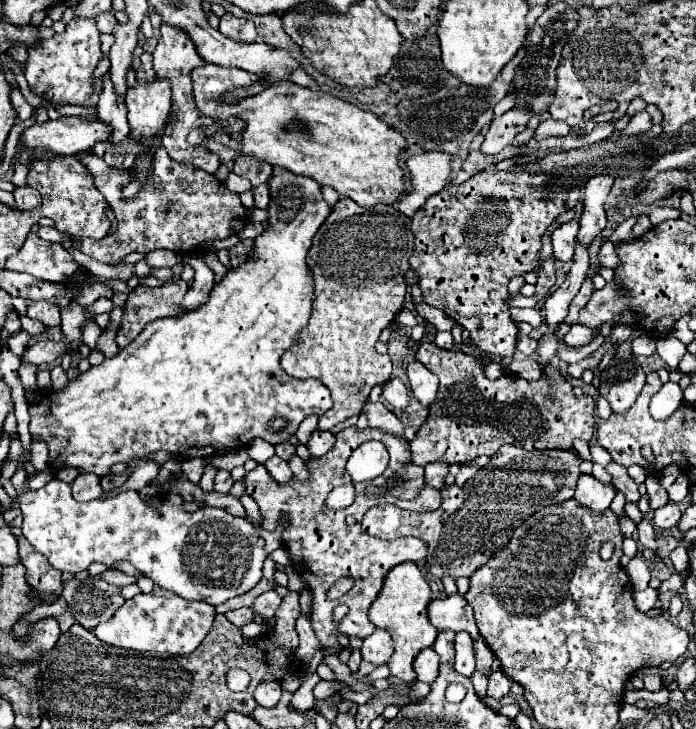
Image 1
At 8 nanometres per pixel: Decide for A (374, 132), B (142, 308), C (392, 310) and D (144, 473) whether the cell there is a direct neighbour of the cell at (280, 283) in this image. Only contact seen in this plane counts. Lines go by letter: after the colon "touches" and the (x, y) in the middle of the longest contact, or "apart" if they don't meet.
A: touches (301, 175)
B: touches (150, 322)
C: touches (307, 323)
D: touches (136, 458)

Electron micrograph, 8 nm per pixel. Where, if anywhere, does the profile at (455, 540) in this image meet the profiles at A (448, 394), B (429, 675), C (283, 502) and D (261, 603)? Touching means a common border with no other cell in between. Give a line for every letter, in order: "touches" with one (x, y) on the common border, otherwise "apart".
A: touches (529, 449)
B: apart
C: touches (402, 536)
D: apart

